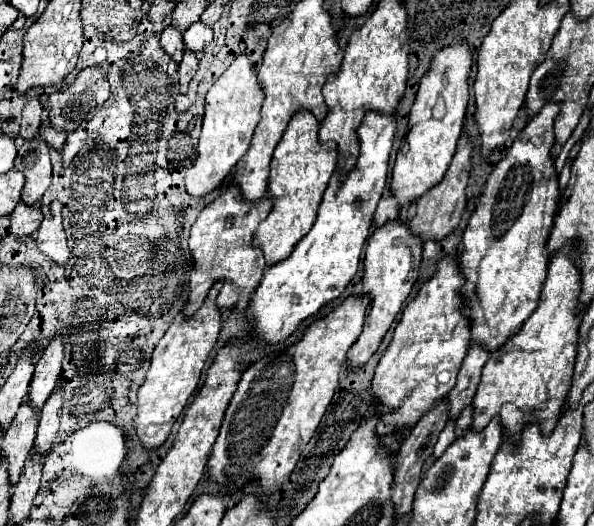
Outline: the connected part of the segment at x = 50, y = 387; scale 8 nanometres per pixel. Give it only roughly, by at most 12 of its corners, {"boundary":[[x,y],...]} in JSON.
{"boundary":[[54,339],[40,355],[28,391],[42,411],[62,373],[64,345]]}

